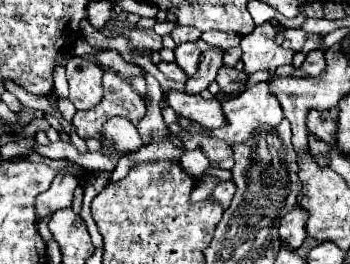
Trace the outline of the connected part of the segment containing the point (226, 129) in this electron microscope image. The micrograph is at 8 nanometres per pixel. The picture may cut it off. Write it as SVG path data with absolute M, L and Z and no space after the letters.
M259 82L259 84L251 86L251 88L247 88L245 92L237 94L237 96L233 96L233 98L229 98L229 100L223 100L221 106L223 106L225 122L227 122L227 124L223 124L221 128L203 128L203 126L181 128L179 122L173 122L173 124L169 124L169 132L171 132L179 142L183 142L185 136L193 136L193 134L199 134L201 130L205 130L207 136L217 138L217 140L223 140L225 144L233 146L233 144L237 144L237 142L245 142L245 140L253 134L253 130L255 130L257 126L261 126L261 124L277 126L277 124L283 120L283 110L281 110L277 98L269 94L269 86L267 86L265 82Z

